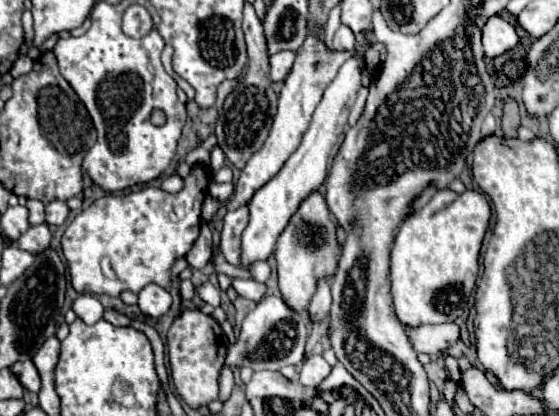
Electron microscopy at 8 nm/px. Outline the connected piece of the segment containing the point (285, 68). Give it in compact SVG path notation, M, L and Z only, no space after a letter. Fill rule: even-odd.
M280 51L280 53L274 53L270 57L270 79L274 83L278 81L284 81L288 71L292 69L292 61L294 61L294 53L292 51Z

